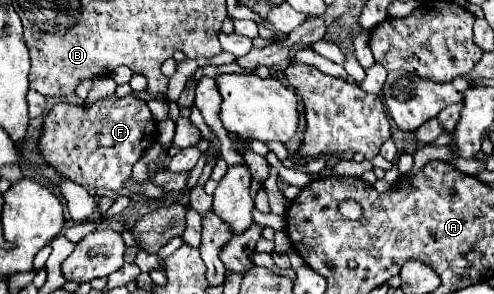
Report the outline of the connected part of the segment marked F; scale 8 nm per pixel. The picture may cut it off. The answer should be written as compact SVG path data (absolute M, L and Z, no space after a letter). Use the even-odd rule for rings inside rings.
M108 96L94 106L56 104L44 120L40 138L40 154L60 174L72 182L80 182L86 190L108 188L122 190L132 174L132 166L158 140L158 128L144 100L136 96Z

